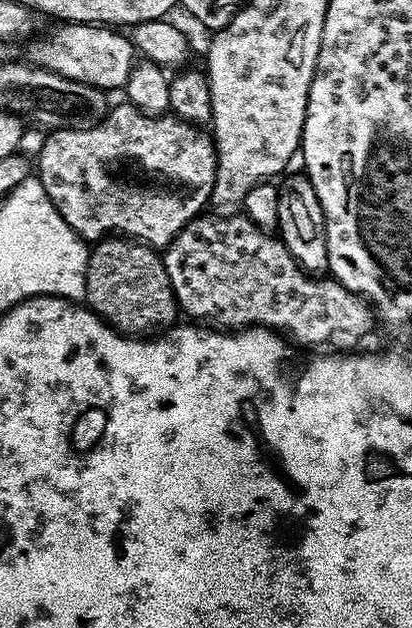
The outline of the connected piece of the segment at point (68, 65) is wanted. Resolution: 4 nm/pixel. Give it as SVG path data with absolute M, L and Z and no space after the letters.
M61 22L49 35L35 39L27 44L26 55L27 62L33 67L53 71L70 81L94 85L109 93L126 87L131 71L138 62L138 52L132 46L131 38L108 25Z

